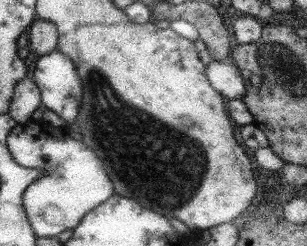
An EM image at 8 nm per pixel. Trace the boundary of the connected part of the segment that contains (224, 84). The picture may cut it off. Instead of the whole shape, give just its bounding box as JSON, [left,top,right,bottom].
[205,60,249,100]

